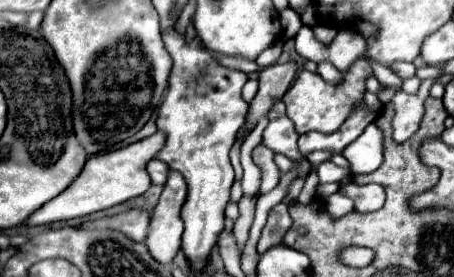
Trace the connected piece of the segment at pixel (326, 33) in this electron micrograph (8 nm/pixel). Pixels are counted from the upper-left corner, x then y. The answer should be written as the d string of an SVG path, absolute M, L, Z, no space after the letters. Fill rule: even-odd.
M320 24L314 25L312 29L315 34L315 37L322 43L325 43L327 46L332 43L334 37L338 33L338 30L335 27L329 27Z

